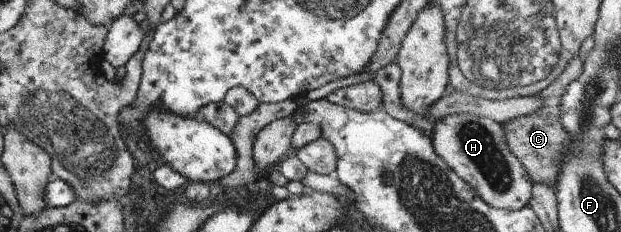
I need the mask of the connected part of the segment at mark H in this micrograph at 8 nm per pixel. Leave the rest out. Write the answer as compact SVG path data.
M470 113L449 115L433 121L431 144L434 153L468 184L480 201L506 211L522 209L531 197L531 181L523 165L510 153L500 124Z

